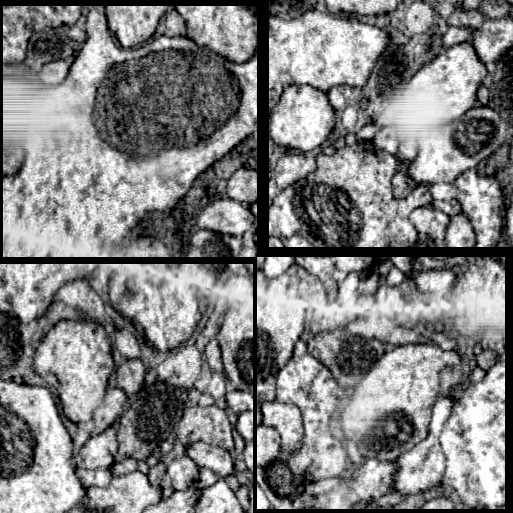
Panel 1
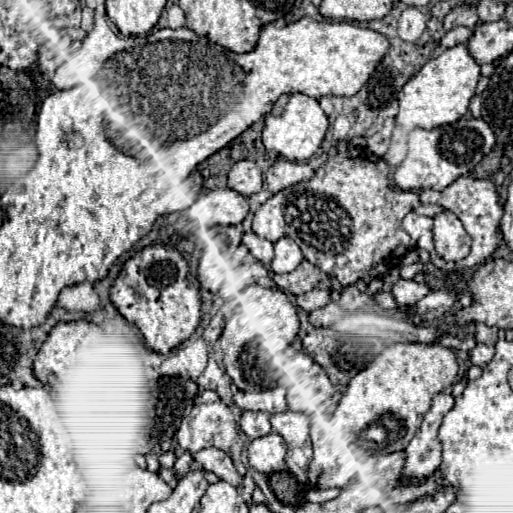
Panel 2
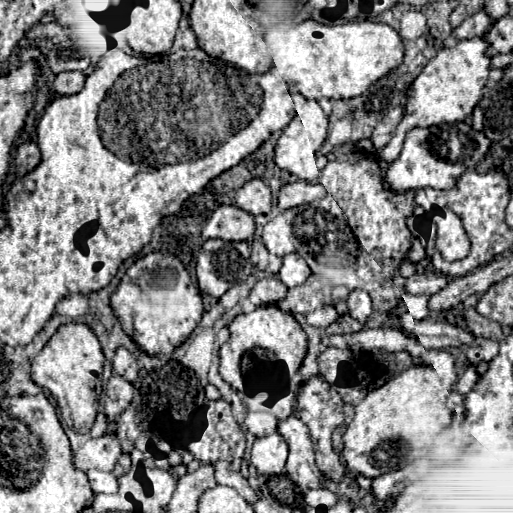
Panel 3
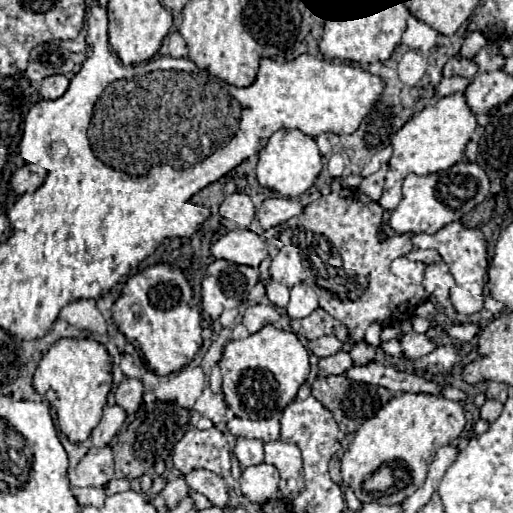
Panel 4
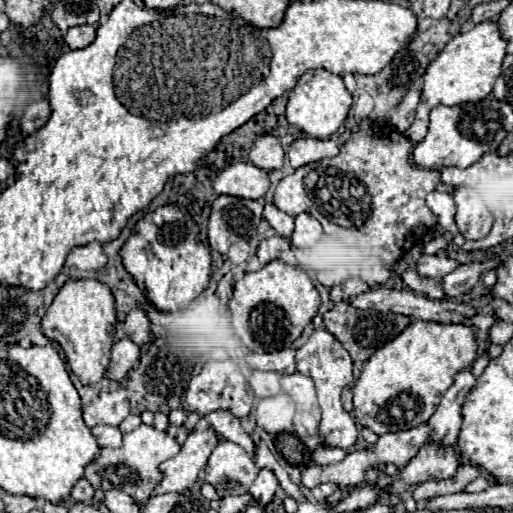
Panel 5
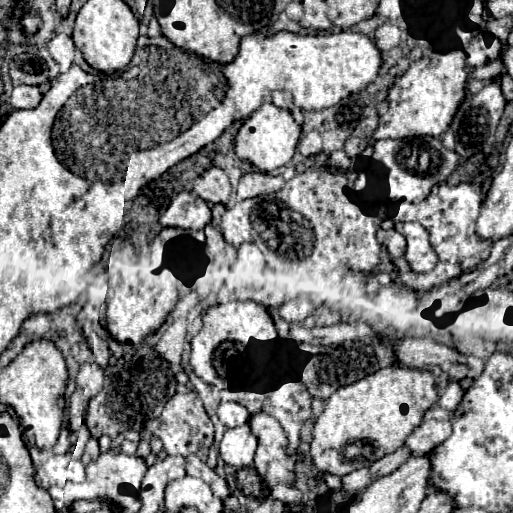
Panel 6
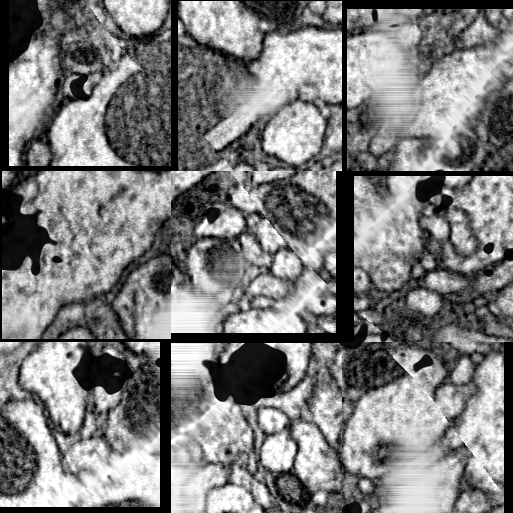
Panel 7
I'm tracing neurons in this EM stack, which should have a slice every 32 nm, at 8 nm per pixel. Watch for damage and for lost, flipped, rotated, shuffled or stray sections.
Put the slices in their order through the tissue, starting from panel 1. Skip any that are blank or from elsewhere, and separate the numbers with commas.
1, 4, 2, 5, 3, 6, 7

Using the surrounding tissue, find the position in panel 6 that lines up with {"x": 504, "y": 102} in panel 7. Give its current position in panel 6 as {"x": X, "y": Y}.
{"x": 473, "y": 116}

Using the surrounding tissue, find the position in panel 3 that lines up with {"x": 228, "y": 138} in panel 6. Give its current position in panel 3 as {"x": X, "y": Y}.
{"x": 268, "y": 149}

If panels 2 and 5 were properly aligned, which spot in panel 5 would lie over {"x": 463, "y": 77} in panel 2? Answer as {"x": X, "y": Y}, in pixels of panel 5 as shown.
{"x": 486, "y": 55}

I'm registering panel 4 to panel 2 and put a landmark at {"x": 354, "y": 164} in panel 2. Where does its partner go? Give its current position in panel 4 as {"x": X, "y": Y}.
{"x": 346, "y": 205}

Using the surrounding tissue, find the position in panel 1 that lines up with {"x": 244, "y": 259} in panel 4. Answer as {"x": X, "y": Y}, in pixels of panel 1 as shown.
{"x": 228, "y": 229}

